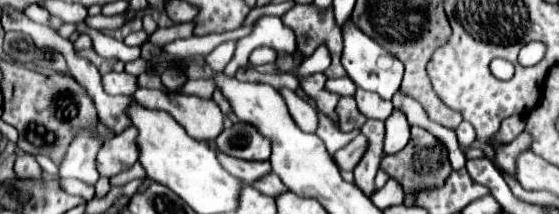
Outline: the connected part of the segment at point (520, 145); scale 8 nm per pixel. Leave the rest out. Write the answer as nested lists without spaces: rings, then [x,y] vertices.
[[[523,131],[519,137],[515,137],[511,143],[505,143],[505,145],[497,145],[495,147],[495,167],[499,171],[505,171],[507,175],[515,177],[515,167],[517,167],[517,157],[523,153],[523,151],[529,151],[531,149],[531,143],[533,143],[533,137]]]

